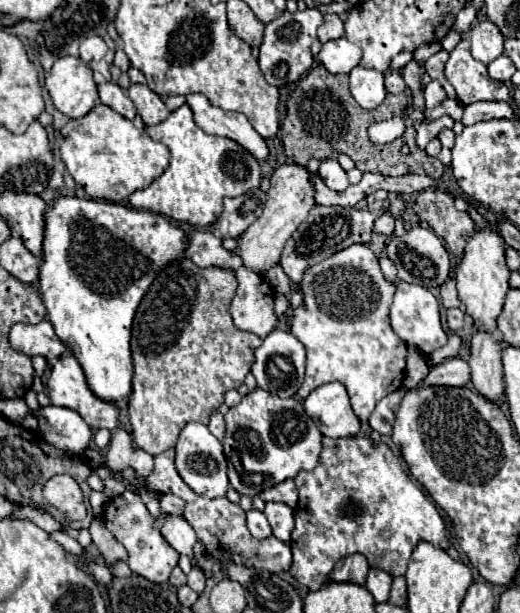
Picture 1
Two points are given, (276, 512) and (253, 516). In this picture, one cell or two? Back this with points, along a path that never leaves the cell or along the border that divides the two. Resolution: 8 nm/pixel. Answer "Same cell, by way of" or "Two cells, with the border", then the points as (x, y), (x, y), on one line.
Two cells, with the border (263, 512), (264, 515), (266, 515), (266, 517), (268, 518), (271, 528), (273, 529), (273, 536)

